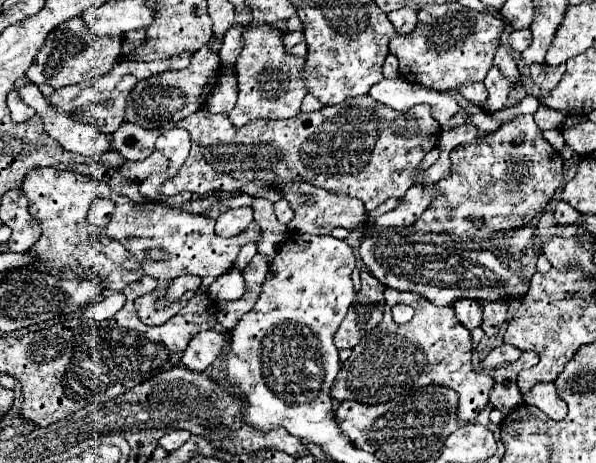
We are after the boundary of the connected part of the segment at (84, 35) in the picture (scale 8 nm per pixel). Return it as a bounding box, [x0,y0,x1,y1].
[27,17,121,89]

